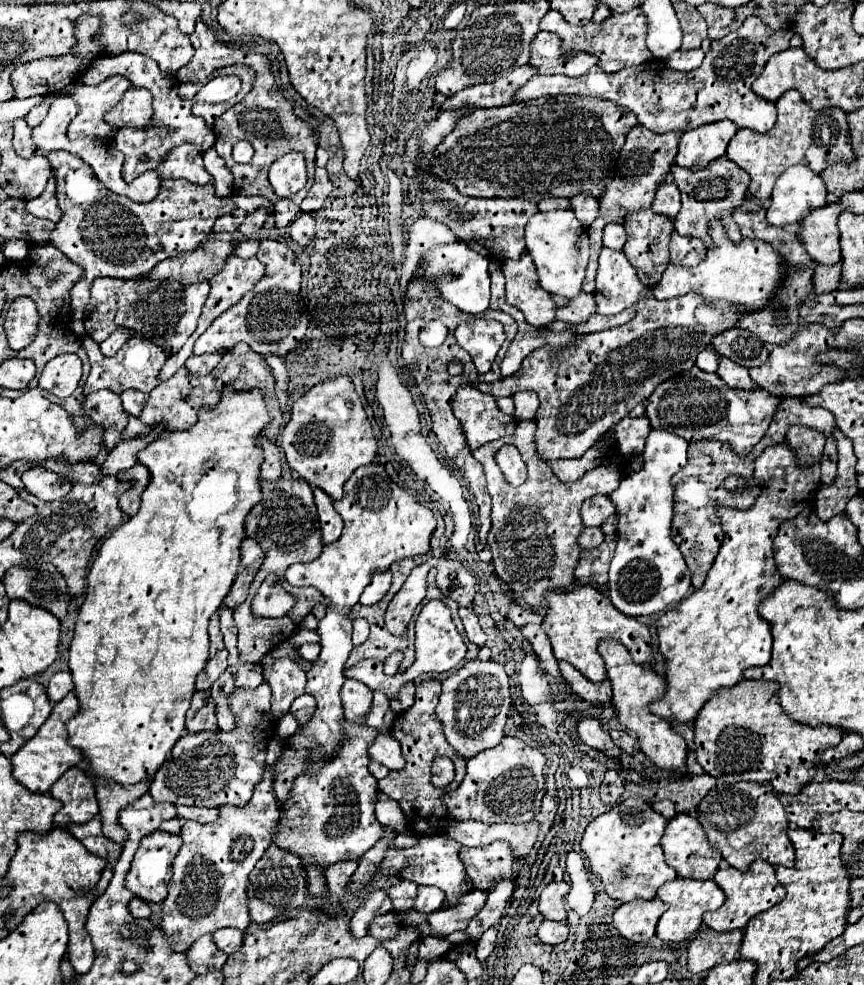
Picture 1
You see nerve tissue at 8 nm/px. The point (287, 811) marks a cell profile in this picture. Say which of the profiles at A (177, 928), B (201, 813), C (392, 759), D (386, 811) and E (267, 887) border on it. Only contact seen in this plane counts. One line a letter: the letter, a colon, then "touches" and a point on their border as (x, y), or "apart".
A: touches (276, 823)
B: apart
C: touches (370, 745)
D: touches (374, 810)
E: touches (290, 852)

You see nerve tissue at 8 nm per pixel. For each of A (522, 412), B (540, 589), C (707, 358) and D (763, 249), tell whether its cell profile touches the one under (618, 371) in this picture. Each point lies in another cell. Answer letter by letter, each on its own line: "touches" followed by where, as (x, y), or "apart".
A: touches (536, 394)
B: touches (535, 445)
C: touches (700, 352)
D: touches (702, 298)

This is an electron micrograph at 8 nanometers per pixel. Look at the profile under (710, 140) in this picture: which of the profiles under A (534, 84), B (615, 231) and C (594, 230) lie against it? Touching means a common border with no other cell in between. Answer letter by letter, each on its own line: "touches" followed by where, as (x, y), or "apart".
A: touches (713, 122)
B: apart
C: touches (677, 147)

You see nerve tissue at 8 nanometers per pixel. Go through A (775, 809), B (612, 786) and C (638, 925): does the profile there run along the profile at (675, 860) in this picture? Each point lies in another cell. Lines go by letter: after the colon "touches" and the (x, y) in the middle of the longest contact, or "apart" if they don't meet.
A: touches (708, 839)
B: apart
C: apart

